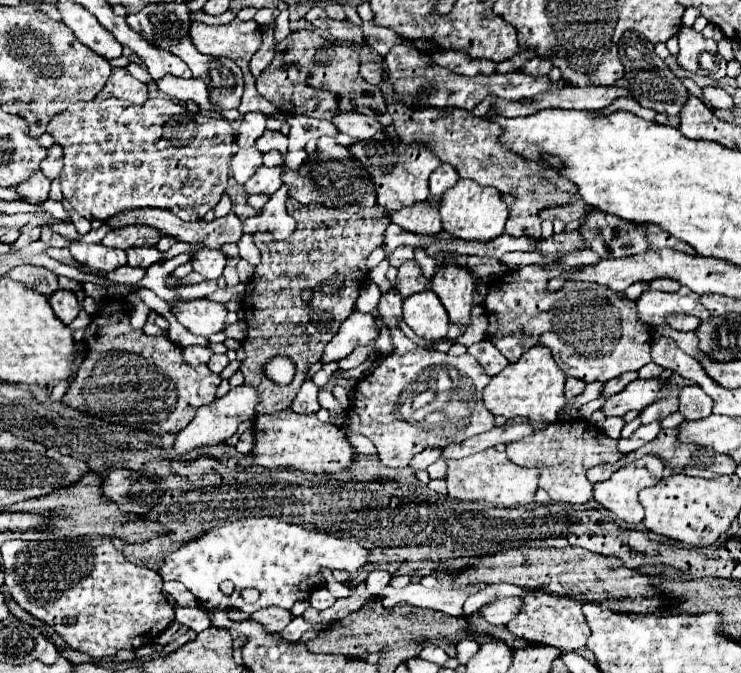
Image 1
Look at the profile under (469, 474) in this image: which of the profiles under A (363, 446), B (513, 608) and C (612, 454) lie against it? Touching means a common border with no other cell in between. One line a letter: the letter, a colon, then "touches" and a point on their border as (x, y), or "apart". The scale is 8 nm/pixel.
A: apart
B: apart
C: touches (524, 466)

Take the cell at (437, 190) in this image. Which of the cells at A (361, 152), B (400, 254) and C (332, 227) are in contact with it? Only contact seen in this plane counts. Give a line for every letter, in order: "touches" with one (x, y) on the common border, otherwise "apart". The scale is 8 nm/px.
A: touches (428, 179)
B: apart
C: apart

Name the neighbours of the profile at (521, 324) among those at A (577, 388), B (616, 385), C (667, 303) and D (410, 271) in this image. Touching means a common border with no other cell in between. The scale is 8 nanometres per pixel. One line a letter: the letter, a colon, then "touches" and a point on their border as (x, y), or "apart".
A: touches (577, 377)
B: touches (620, 374)
C: touches (640, 317)
D: apart

